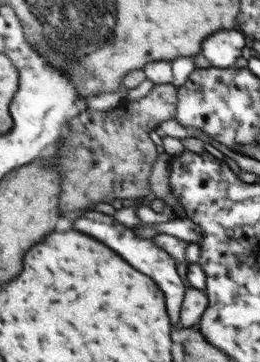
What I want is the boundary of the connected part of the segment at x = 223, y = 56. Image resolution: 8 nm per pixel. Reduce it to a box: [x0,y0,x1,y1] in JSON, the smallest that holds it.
[201,31,243,69]

